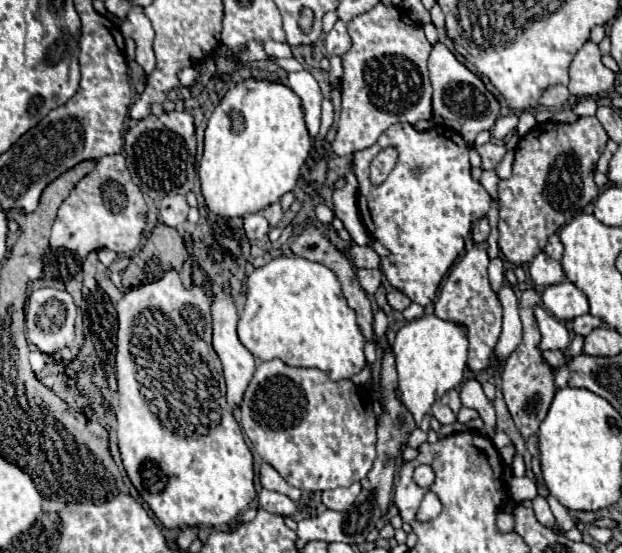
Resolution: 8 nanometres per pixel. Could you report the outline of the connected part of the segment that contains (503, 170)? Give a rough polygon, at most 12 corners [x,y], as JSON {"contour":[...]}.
{"contour":[[513,151],[495,169],[499,179],[513,175]]}

